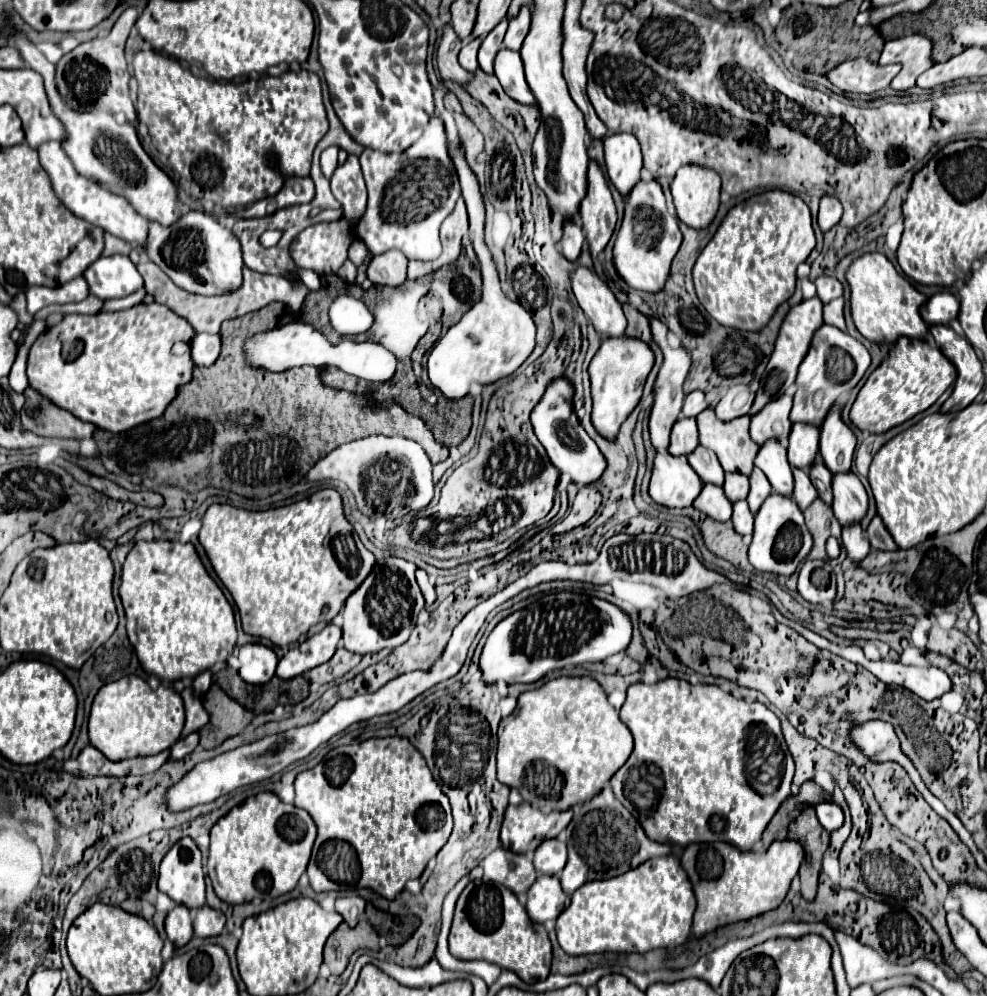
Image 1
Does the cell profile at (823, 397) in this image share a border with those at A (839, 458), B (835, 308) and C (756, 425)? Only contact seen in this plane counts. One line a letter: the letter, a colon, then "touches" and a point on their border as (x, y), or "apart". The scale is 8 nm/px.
A: touches (825, 416)
B: touches (835, 326)
C: touches (791, 408)

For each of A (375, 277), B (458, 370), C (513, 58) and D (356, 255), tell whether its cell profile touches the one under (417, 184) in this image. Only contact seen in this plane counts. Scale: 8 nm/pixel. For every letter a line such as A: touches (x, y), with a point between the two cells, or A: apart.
A: touches (392, 249)
B: touches (455, 171)
C: apart
D: touches (362, 242)

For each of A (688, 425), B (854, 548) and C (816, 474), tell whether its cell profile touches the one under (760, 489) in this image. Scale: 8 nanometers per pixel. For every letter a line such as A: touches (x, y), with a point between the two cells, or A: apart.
A: apart
B: apart
C: apart

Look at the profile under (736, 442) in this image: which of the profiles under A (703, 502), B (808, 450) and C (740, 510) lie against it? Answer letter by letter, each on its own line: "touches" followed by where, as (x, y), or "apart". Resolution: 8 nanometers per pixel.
A: apart
B: apart
C: apart

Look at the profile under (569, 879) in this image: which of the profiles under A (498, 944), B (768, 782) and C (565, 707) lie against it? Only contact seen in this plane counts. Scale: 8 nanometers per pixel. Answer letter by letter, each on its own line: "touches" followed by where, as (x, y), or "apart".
A: apart
B: touches (635, 818)
C: touches (592, 797)

